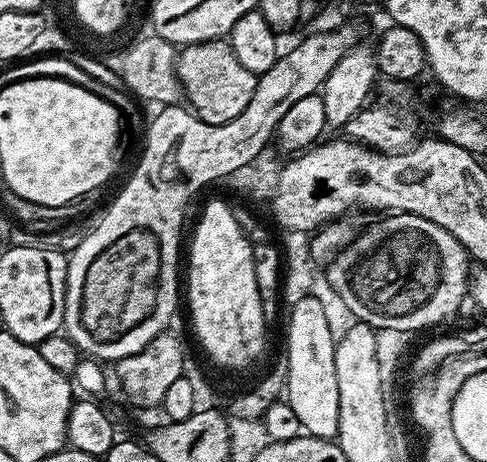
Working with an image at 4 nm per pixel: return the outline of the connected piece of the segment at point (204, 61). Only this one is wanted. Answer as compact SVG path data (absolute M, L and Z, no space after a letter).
M224 38L185 45L177 55L176 73L189 107L207 125L224 125L242 114L259 80L257 73L242 66Z

